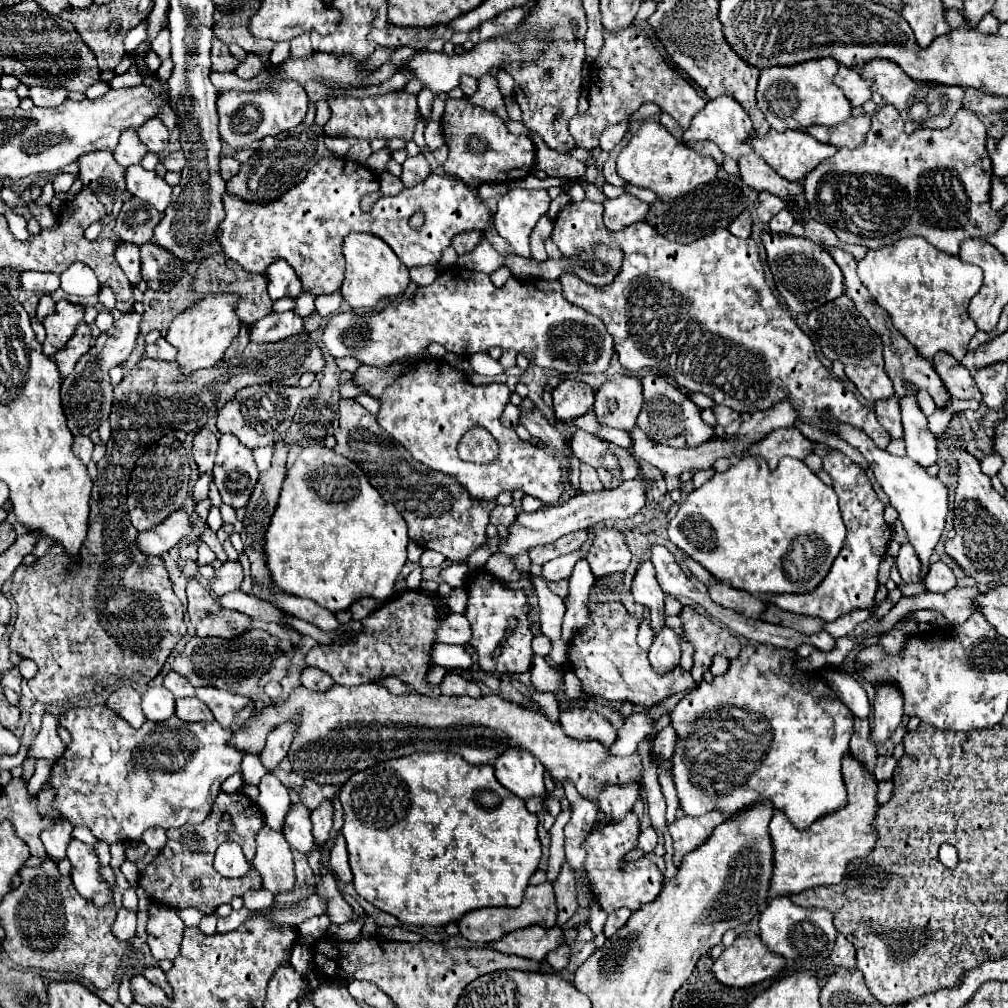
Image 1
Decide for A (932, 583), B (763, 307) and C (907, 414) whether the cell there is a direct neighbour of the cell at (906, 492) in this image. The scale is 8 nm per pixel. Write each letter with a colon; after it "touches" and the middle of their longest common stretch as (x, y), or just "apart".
A: touches (927, 573)
B: touches (861, 430)
C: touches (915, 461)

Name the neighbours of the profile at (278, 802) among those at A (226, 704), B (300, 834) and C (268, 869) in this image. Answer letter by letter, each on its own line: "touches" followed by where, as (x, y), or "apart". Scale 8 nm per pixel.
A: apart
B: touches (285, 816)
C: touches (271, 827)

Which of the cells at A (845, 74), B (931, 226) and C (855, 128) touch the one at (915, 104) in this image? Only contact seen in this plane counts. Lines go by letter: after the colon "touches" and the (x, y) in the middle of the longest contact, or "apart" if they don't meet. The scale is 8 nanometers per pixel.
A: touches (866, 79)
B: touches (918, 128)
C: apart

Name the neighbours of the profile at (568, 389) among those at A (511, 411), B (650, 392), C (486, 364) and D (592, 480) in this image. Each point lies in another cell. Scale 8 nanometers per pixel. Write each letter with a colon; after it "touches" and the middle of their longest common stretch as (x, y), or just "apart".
A: apart
B: apart
C: apart
D: apart

